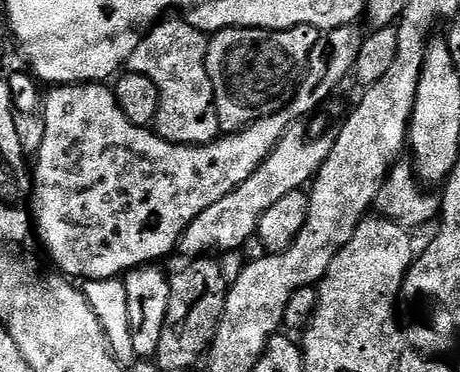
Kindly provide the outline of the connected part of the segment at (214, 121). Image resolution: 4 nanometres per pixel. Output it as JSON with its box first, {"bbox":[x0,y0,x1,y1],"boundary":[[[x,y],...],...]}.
{"bbox":[127,16,222,146],"boundary":[[[165,16],[142,38],[139,48],[131,52],[127,66],[132,73],[147,76],[151,84],[159,90],[159,112],[155,123],[155,133],[163,140],[173,142],[177,146],[208,146],[222,133],[217,113],[213,107],[213,89],[211,76],[207,72],[206,35],[192,26],[186,18]]]}

